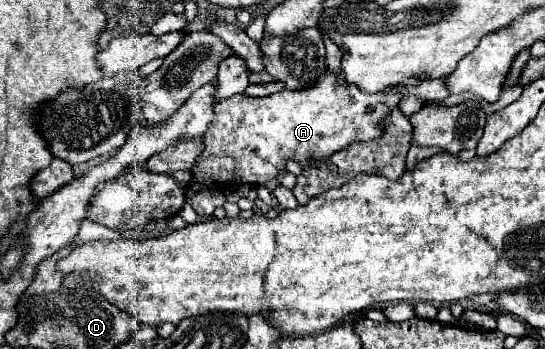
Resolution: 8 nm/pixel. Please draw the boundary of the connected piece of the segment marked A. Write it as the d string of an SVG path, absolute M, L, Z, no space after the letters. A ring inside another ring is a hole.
M329 71L309 91L285 89L269 97L237 93L213 103L217 117L203 135L205 149L191 167L191 173L197 179L217 185L265 185L285 171L291 159L303 167L311 163L319 167L335 151L355 141L369 141L383 135L385 117L397 107L401 97L401 93L365 95Z

